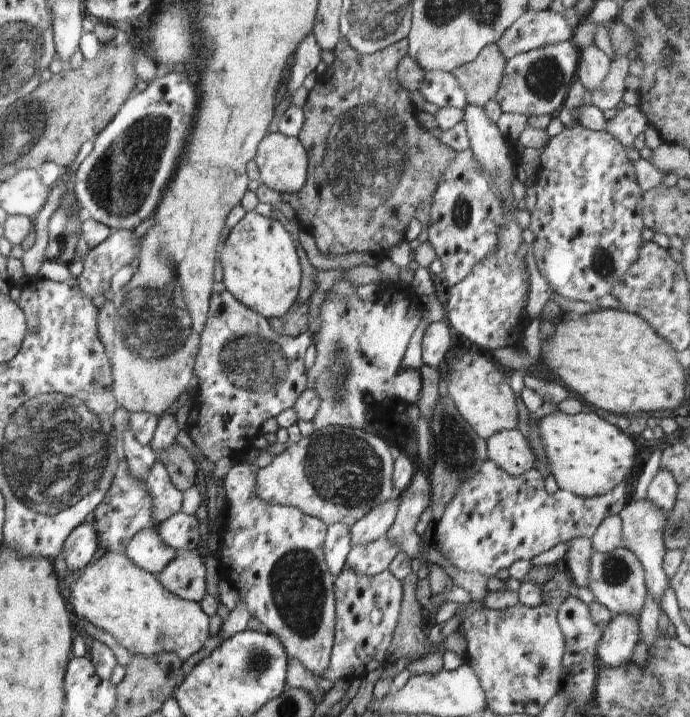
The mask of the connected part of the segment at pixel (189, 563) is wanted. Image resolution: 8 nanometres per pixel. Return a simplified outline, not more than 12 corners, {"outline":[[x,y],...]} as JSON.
{"outline":[[196,550],[181,552],[157,576],[177,597],[200,602],[206,569]]}

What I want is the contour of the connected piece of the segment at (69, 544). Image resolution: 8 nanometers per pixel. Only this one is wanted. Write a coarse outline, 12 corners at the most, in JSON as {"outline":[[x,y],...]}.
{"outline":[[90,518],[68,534],[62,550],[67,568],[82,572],[96,554]]}

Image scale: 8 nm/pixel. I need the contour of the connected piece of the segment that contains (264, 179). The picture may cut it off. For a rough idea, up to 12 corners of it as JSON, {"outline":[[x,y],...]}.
{"outline":[[268,133],[257,148],[260,182],[297,193],[308,153],[298,137]]}

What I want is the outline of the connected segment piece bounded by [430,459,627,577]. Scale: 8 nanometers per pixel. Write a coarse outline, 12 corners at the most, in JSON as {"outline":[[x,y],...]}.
{"outline":[[490,459],[458,487],[430,545],[456,570],[495,576],[626,505],[548,494],[530,469]]}

